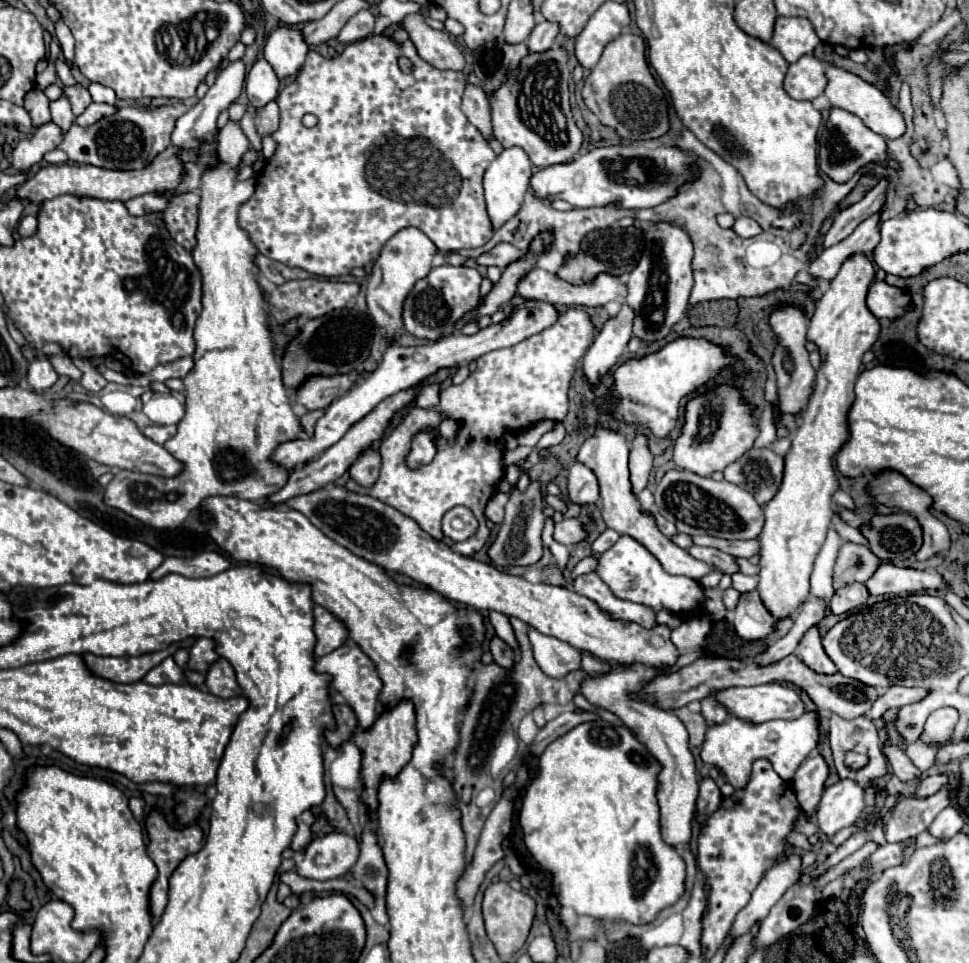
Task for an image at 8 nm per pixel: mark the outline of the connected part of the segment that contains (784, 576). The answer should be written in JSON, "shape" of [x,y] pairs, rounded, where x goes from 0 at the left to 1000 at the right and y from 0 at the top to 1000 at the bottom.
{"shape":[[[893,265],[876,267],[843,315],[833,342],[833,354],[843,358],[849,375],[843,385],[841,406],[835,412],[827,441],[820,445],[816,466],[810,472],[804,510],[789,524],[789,547],[783,556],[785,593],[781,612],[794,637],[802,643],[816,639],[829,624],[833,624],[839,585],[858,547],[858,516],[866,508],[860,475],[876,456],[874,429],[882,416],[880,402],[889,385],[889,373],[907,348],[907,333],[893,317],[901,288],[903,277]]]}

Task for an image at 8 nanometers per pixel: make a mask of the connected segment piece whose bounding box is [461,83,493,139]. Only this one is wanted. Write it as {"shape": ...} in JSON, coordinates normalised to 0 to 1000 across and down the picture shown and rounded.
{"shape":[[[482,86],[480,90],[480,99],[478,99],[478,117],[482,119],[482,124],[498,138],[501,144],[507,144],[507,113],[505,113],[505,105],[498,97],[498,92],[494,88],[486,88]]]}

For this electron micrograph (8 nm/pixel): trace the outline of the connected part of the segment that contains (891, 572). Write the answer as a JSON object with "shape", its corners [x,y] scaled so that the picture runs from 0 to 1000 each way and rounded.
{"shape":[[[913,585],[893,605],[899,618],[942,618],[950,614],[977,614],[979,605],[965,591],[946,593]]]}

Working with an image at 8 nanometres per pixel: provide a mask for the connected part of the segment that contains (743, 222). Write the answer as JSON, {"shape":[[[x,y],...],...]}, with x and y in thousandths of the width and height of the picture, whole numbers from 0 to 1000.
{"shape":[[[767,223],[759,227],[759,232],[756,232],[754,238],[756,238],[763,246],[779,246],[779,244],[785,242],[783,232],[777,229],[777,227],[773,227],[773,225],[767,225]]]}

